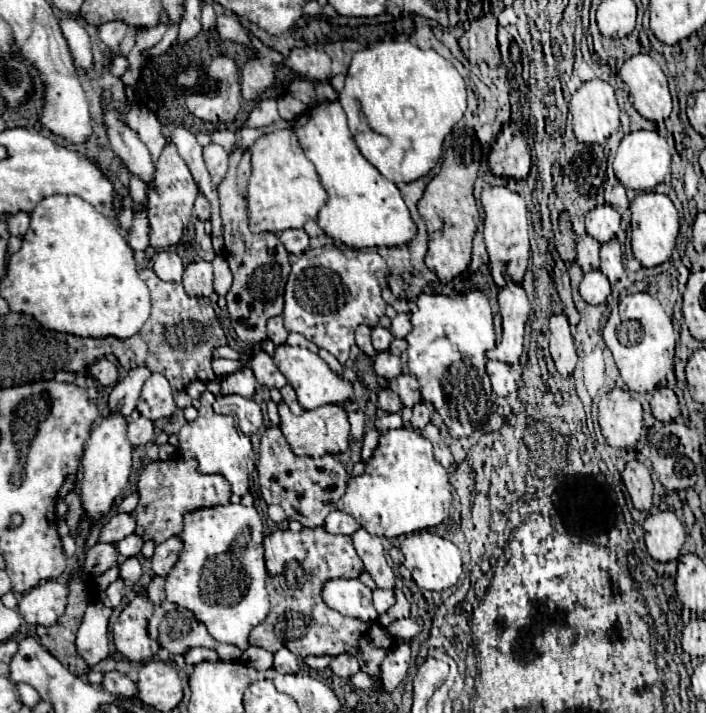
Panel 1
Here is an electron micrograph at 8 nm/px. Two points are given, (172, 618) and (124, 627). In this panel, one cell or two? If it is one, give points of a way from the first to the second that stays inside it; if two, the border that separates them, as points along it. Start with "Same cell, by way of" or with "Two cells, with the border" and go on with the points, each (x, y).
Two cells, with the border (146, 592), (148, 601), (153, 605), (152, 616), (147, 620), (147, 630), (150, 637), (157, 641), (161, 648)

